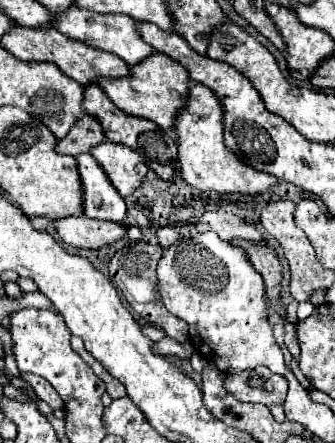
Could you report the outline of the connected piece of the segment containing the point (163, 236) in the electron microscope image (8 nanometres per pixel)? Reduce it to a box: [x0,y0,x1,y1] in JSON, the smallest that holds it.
[158,228,180,248]

